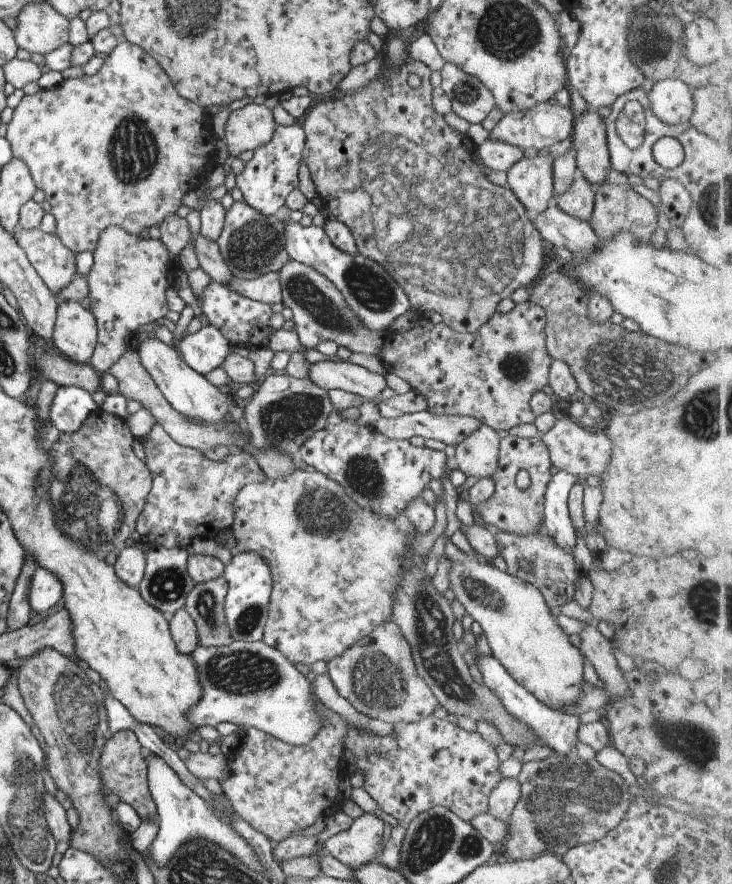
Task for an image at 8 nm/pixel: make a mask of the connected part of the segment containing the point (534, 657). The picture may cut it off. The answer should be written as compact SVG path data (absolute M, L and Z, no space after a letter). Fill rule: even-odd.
M470 556L463 562L450 562L448 582L465 613L481 627L490 656L536 700L562 712L565 705L587 693L581 677L582 655L558 628L537 588Z

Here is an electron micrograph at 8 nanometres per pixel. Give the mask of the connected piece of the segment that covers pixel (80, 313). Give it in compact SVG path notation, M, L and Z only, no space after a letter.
M72 301L56 306L51 348L76 364L88 364L96 344L96 323L87 307Z

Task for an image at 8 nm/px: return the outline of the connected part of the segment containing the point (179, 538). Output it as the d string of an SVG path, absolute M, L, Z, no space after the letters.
M153 424L143 436L145 459L152 484L142 513L134 530L149 548L171 549L187 547L194 536L213 539L219 532L229 530L234 520L234 501L243 485L263 480L258 463L245 449L231 453L217 461L205 459L200 451L180 446Z

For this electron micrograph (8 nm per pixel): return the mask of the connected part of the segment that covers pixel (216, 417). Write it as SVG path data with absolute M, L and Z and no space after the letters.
M154 337L146 338L136 347L141 365L151 376L153 383L165 401L183 417L205 425L219 425L227 419L228 395L219 387L212 386L204 376L191 371L177 354L176 346L166 346Z

